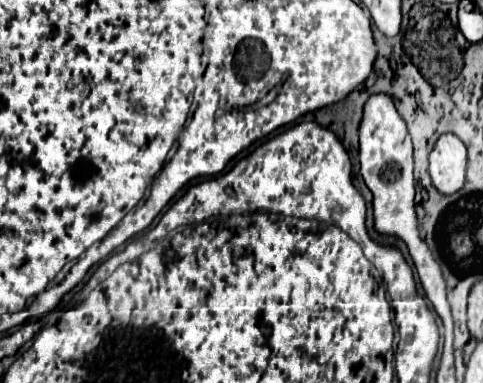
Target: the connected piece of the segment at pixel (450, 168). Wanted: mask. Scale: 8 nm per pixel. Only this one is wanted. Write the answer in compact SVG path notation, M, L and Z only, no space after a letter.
M442 134L430 152L430 178L438 192L454 194L464 186L466 146L454 134Z

